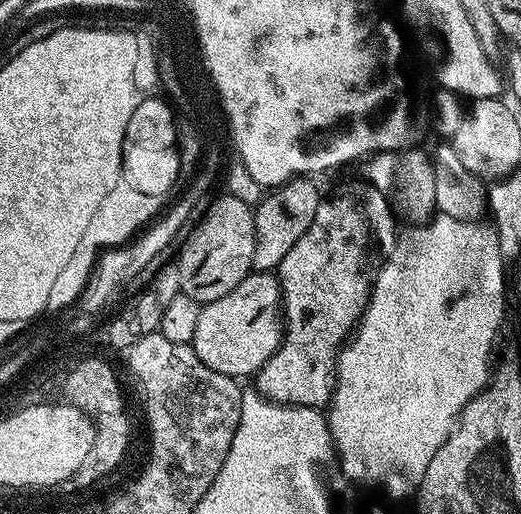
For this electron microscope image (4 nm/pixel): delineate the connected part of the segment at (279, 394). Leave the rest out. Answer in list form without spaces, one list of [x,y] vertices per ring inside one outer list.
[[[365,181],[359,182],[359,184],[355,191],[350,191],[347,195],[338,195],[335,199],[323,198],[319,202],[316,209],[316,217],[312,217],[312,225],[308,225],[308,233],[304,233],[304,237],[300,237],[300,241],[296,241],[296,245],[292,245],[292,249],[288,249],[284,261],[280,261],[280,265],[276,269],[278,284],[282,290],[282,318],[284,320],[282,344],[278,346],[276,353],[272,353],[272,357],[268,357],[268,361],[260,368],[256,376],[256,388],[259,393],[274,403],[319,409],[325,408],[330,403],[331,395],[335,389],[335,371],[338,365],[338,354],[347,340],[351,338],[352,332],[357,328],[358,321],[361,319],[366,308],[366,303],[370,299],[370,291],[374,288],[374,279],[378,275],[379,264],[377,262],[374,263],[374,254],[379,251],[379,256],[385,257],[394,248],[394,240],[396,238],[396,226],[394,227],[396,212],[394,208],[391,207],[388,200],[384,197],[384,193],[380,193],[380,189],[376,189]]]

